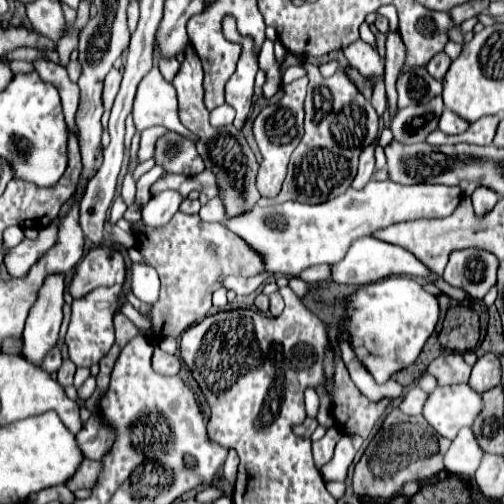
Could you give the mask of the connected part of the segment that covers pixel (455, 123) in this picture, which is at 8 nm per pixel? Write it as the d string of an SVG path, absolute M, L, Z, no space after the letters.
M445 109L443 115L441 115L441 121L439 121L439 129L447 135L457 135L457 133L463 133L469 129L469 123L463 121L459 115L455 115L453 111Z

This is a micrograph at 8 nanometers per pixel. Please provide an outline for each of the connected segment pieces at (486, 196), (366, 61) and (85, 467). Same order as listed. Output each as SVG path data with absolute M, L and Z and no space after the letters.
M477 187L475 193L471 195L471 201L473 201L473 207L475 207L475 213L477 215L483 215L487 213L489 209L495 207L495 203L499 201L499 195L489 189L489 187Z
M361 39L351 43L349 47L345 47L343 53L349 61L349 67L357 69L365 79L369 79L373 83L371 103L373 103L377 115L383 115L383 111L387 109L387 97L385 97L385 85L383 85L383 61L381 61L379 53Z
M85 459L85 463L79 467L79 473L75 473L75 477L71 477L71 481L67 481L67 487L71 491L77 491L77 489L93 489L97 485L97 479L99 479L101 469L103 469L101 461Z

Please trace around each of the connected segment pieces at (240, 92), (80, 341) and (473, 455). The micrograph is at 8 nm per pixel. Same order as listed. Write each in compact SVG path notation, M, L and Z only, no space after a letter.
M243 37L241 45L243 45L243 53L237 63L237 71L231 75L231 79L225 85L225 103L237 111L237 117L235 117L237 129L243 127L245 119L251 113L253 85L255 85L255 75L259 71L257 47L255 47L253 39Z
M113 285L93 289L85 297L73 301L71 323L69 323L69 329L67 329L65 343L67 343L69 357L77 367L91 367L91 365L99 363L109 353L109 349L115 345L113 317L121 309L121 299L123 299L123 287Z
M467 427L461 429L459 435L453 439L449 451L445 453L445 469L453 475L471 479L481 465L483 459L483 449L475 437L475 433Z

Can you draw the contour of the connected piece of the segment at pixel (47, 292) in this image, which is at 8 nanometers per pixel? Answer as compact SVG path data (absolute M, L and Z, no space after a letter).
M65 275L47 277L39 291L39 301L33 305L25 323L21 353L35 367L39 367L47 353L57 345L57 333L63 319L63 277Z

